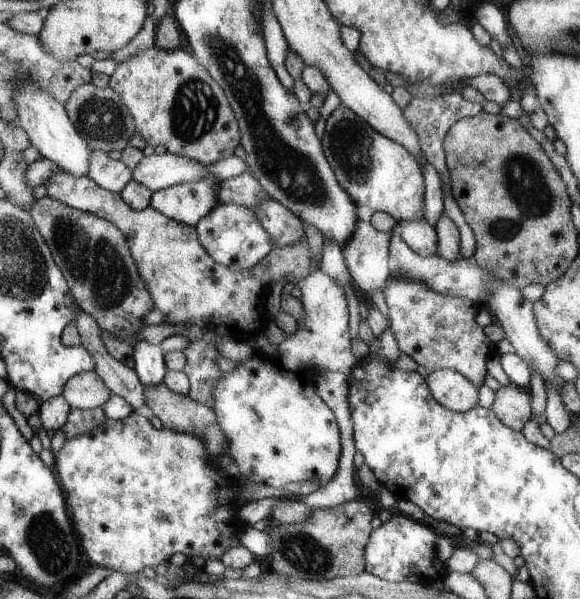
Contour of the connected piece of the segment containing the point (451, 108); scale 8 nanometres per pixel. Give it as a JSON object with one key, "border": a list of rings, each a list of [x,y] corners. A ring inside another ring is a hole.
{"border":[[[460,91],[439,94],[435,98],[425,98],[423,94],[413,94],[411,101],[406,108],[402,109],[405,120],[413,128],[413,132],[419,138],[419,146],[423,152],[424,158],[437,169],[440,178],[445,184],[450,184],[449,170],[447,170],[443,140],[449,132],[449,128],[465,117],[473,117],[483,111],[483,106],[479,102],[470,102],[461,95]]]}

